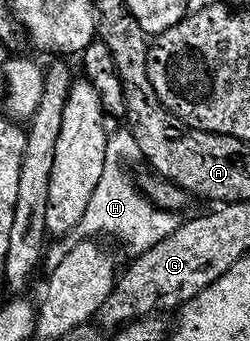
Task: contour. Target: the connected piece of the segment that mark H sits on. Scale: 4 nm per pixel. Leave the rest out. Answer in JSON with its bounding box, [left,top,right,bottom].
[41,127,183,276]

